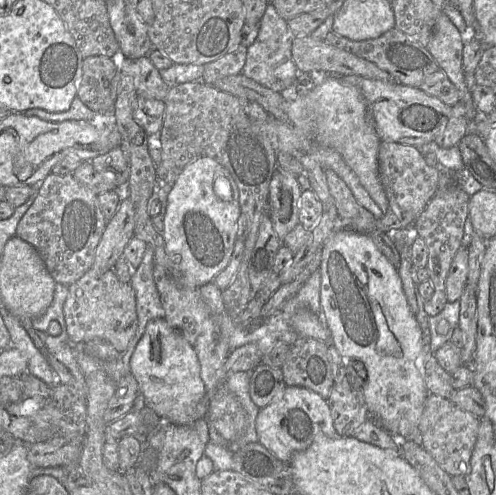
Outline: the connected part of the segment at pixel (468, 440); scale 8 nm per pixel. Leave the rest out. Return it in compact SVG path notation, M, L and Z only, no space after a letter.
M429 394L419 424L419 443L439 466L452 476L471 472L471 456L477 441L480 418L457 407L451 400Z

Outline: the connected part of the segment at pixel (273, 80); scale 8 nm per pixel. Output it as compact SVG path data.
M270 2L259 23L259 33L253 44L247 49L246 62L242 73L259 84L282 94L283 97L293 94L294 85L301 79L292 59L293 34L287 21L279 16Z

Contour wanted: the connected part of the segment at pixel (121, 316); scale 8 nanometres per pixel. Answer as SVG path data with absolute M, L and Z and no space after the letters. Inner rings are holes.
M89 269L79 280L68 286L68 291L63 307L68 340L72 343L86 343L92 339L100 339L110 343L120 354L124 353L138 327L136 299L131 283L121 282L114 270L97 273Z

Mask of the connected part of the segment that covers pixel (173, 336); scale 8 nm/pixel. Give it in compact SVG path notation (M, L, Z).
M164 318L150 320L130 359L145 405L160 420L174 425L191 425L205 419L209 407L207 392L201 378L201 367L192 345Z

